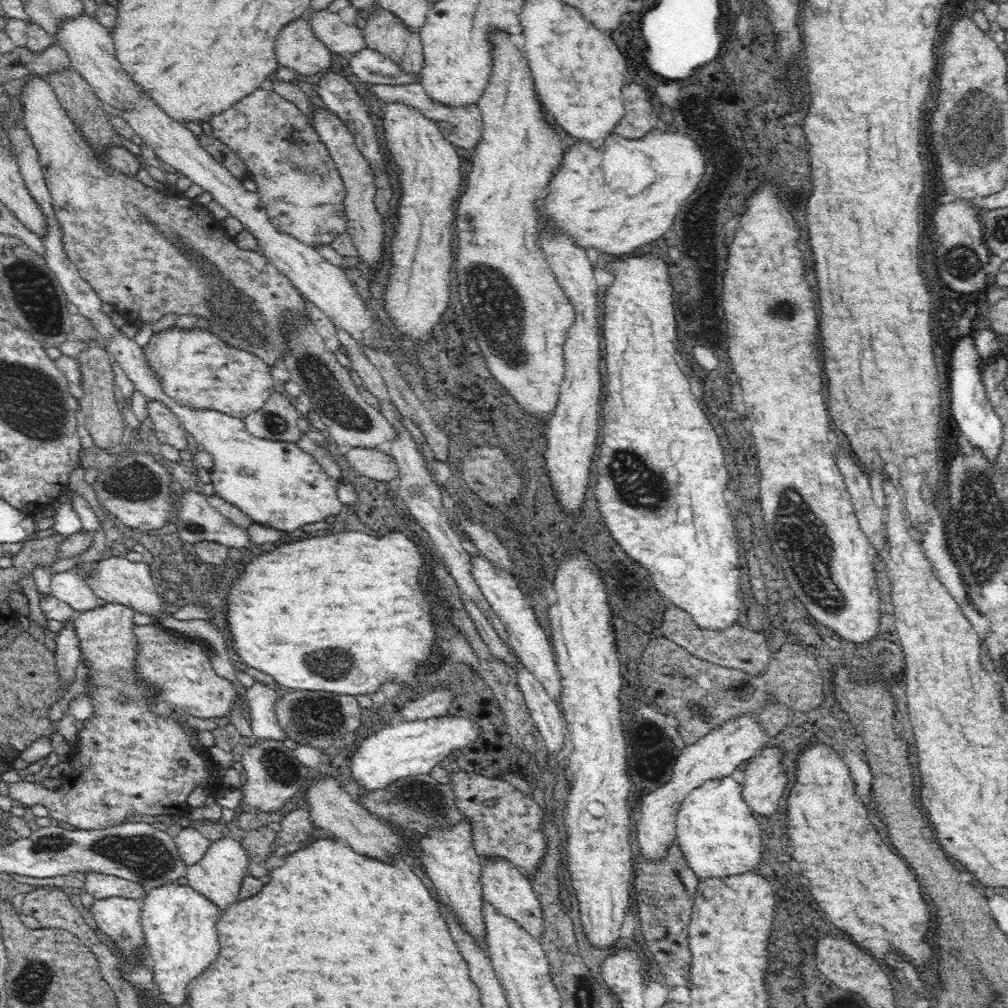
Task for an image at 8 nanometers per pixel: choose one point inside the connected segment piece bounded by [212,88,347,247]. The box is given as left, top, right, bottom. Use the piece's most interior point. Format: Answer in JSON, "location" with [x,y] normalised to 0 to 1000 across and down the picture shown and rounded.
{"location":[297,184]}

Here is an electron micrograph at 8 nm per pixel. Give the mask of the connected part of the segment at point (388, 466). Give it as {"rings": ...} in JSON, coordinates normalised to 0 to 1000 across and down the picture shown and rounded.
{"rings":[[[343,444],[340,449],[347,462],[365,474],[385,478],[396,472],[393,455],[373,445]]]}

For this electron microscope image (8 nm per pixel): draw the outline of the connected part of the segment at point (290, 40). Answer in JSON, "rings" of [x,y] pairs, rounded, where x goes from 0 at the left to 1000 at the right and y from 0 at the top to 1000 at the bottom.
{"rings":[[[306,16],[286,24],[274,38],[274,58],[278,66],[286,67],[295,73],[306,76],[326,67],[327,59],[331,56],[308,29]]]}

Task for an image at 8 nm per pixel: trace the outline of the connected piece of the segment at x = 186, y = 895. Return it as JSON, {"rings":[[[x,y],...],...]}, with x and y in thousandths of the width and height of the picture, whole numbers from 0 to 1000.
{"rings":[[[177,875],[169,876],[149,883],[141,893],[138,915],[145,927],[147,937],[147,954],[153,960],[153,976],[157,978],[162,994],[171,998],[179,998],[187,988],[187,974],[194,970],[208,954],[212,954],[212,946],[216,946],[216,927],[212,927],[212,917],[216,915],[220,901],[208,895],[201,887],[187,878]]]}

